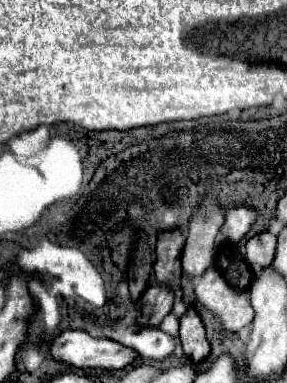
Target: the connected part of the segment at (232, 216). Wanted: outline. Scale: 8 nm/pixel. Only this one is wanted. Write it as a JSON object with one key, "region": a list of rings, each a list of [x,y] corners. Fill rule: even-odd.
{"region":[[[233,206],[233,208],[227,208],[225,224],[223,224],[223,236],[229,242],[239,242],[249,232],[251,224],[255,222],[255,218],[257,218],[257,214],[249,206]]]}

